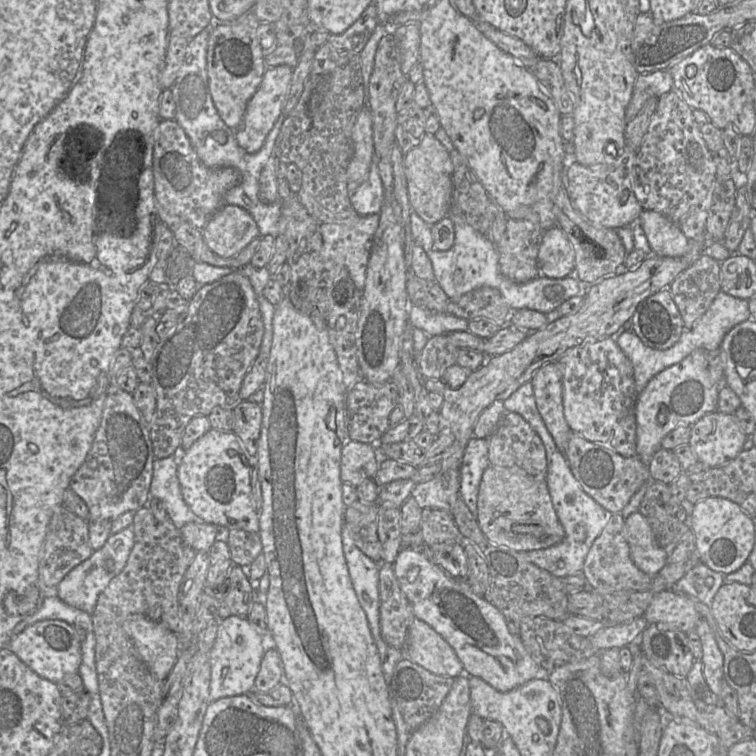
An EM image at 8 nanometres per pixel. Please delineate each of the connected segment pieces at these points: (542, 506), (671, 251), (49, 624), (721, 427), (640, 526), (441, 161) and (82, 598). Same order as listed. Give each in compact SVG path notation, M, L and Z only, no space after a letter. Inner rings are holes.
M487 467L479 486L477 510L480 529L491 543L498 546L520 552L532 551L556 545L565 536L546 478L536 478L519 467Z
M643 210L638 218L652 254L664 257L681 257L686 254L690 240L665 215Z
M58 619L42 620L27 626L20 634L11 637L5 647L37 675L53 683L77 673L81 664L81 642L74 627Z
M708 413L691 426L689 445L699 462L711 468L729 463L743 451L747 435L733 414Z
M640 511L625 519L625 531L633 562L641 571L654 577L665 565L668 554L658 544Z
M424 133L420 142L405 155L403 167L412 210L430 225L448 216L452 196L453 166L449 152L434 134Z
M133 525L111 534L102 548L72 569L56 587L56 596L69 606L92 614L97 599L109 582L125 567L134 545Z

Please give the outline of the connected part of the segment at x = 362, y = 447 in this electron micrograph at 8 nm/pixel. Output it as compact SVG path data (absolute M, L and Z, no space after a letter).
M349 440L341 452L340 478L355 487L373 478L380 463L379 451L372 444Z

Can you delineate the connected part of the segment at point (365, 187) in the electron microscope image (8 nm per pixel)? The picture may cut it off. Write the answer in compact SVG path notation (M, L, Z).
M373 153L367 179L350 195L350 203L359 215L379 214L385 201L385 192Z

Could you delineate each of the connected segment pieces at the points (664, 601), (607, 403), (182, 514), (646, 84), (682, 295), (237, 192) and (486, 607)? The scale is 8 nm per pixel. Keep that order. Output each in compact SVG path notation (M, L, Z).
M664 590L653 597L643 616L648 624L662 622L683 632L694 630L701 618L695 601L683 593Z
M615 338L588 341L569 348L557 363L562 371L564 415L572 432L591 442L611 448L624 457L637 456L635 406L638 393L634 371L630 360L617 345Z
M180 446L169 457L154 459L150 496L163 504L169 519L177 529L189 522L202 522L188 507L181 494L178 467L185 451Z
M669 70L639 74L634 83L631 100L625 111L626 122L635 118L650 97L661 97L672 89L673 77Z
M701 254L668 287L685 329L691 329L707 311L720 287L720 262Z
M215 22L189 40L184 61L178 76L171 86L176 113L175 120L183 128L202 163L210 168L232 167L241 174L241 181L231 188L224 197L224 205L236 205L247 210L255 220L259 237L278 234L281 216L281 201L266 204L259 199L259 179L267 160L273 156L275 140L279 134L286 115L281 112L273 128L266 137L263 146L255 153L247 153L236 142L235 131L229 128L219 116L213 103L207 74L207 50L210 31Z
M403 547L392 566L401 591L411 603L415 618L427 623L447 641L462 663L464 674L481 678L499 692L509 692L544 674L520 636L510 633L503 614L483 596L476 595L465 580L451 577L438 564L429 561L420 549L411 547Z

